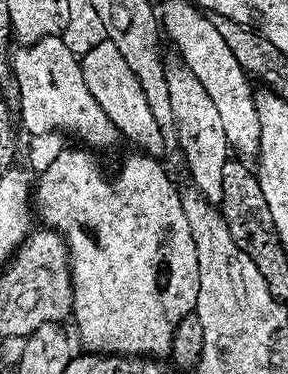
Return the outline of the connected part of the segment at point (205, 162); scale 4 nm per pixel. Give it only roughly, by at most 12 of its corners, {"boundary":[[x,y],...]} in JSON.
{"boundary":[[168,65],[175,138],[190,185],[221,201],[221,115],[187,66]]}

